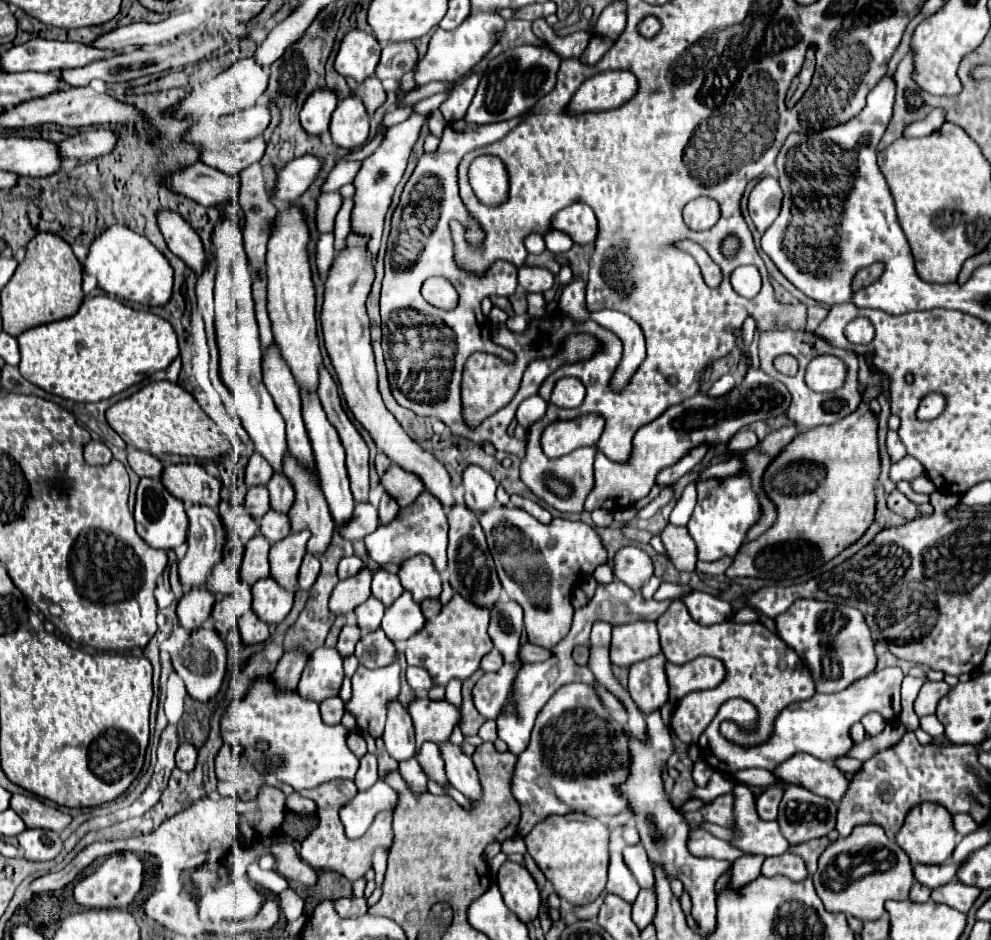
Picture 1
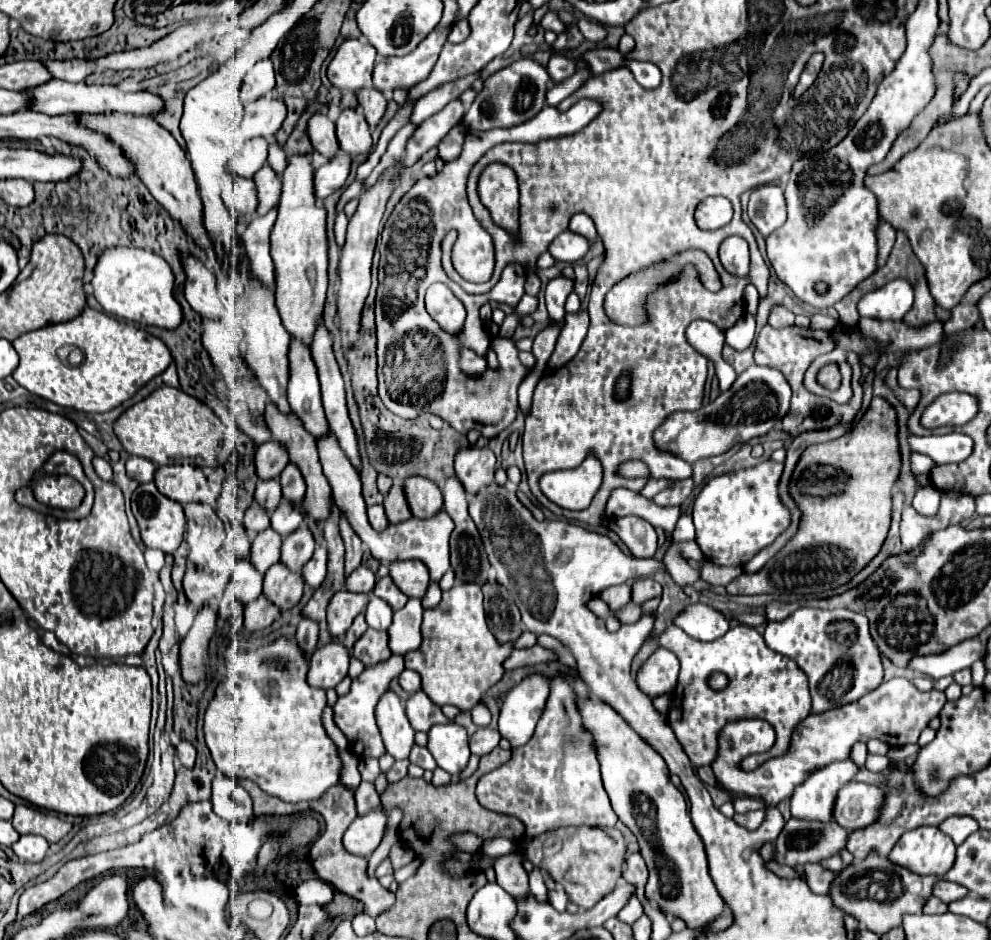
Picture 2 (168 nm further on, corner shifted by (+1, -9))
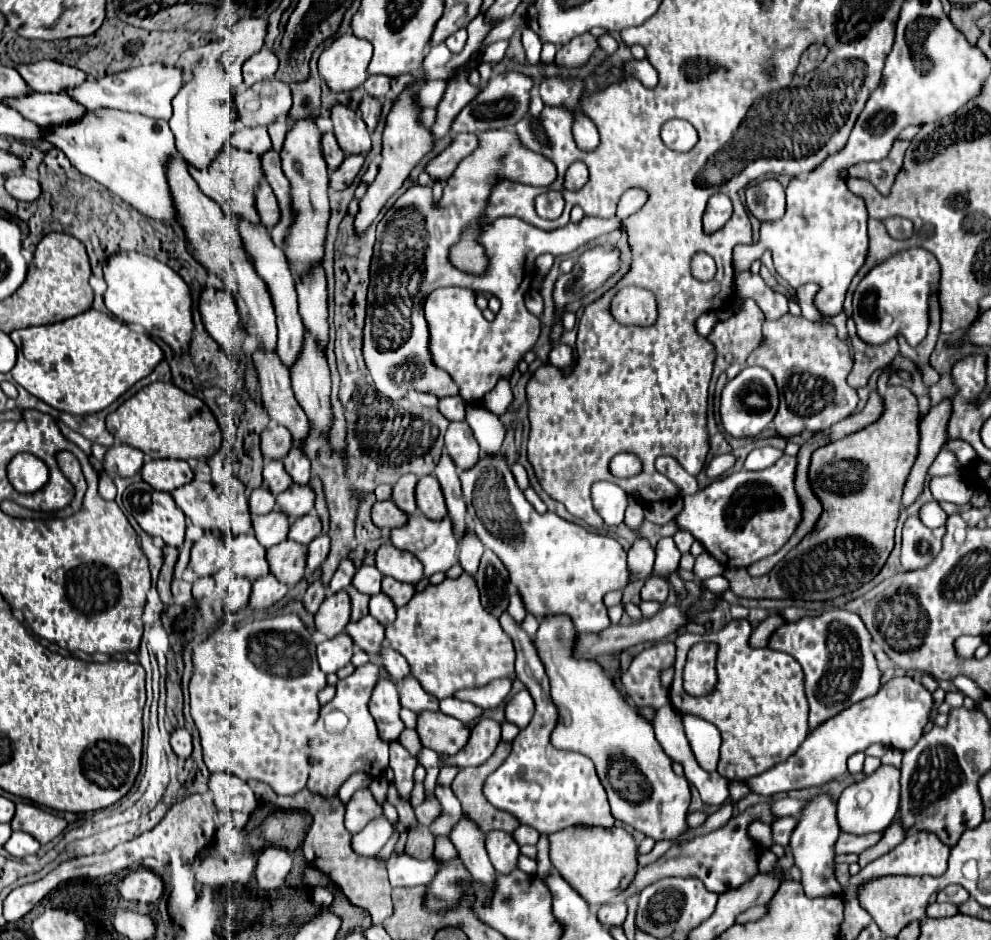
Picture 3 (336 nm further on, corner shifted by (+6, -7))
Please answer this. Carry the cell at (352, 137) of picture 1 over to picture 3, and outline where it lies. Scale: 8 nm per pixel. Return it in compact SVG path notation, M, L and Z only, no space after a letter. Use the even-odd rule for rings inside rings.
M339 104L331 112L331 120L335 126L335 138L347 156L351 154L365 156L371 150L371 138L367 126L355 110Z

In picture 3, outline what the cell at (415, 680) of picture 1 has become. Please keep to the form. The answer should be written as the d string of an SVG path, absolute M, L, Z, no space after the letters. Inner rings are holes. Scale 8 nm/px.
M385 644L381 646L381 660L383 660L383 668L389 672L391 680L395 682L401 682L411 672L407 660L391 646L385 646Z

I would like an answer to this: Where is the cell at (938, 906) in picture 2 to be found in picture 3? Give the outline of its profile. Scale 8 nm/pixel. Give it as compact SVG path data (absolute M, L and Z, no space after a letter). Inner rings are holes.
M929 904L927 906L927 916L929 918L949 918L949 916L955 916L959 914L959 908L953 906L953 904Z

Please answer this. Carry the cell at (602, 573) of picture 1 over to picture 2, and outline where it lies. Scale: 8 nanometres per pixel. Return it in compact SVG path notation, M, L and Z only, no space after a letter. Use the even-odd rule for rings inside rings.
M620 584L620 586L610 586L606 588L600 598L612 608L612 610L618 610L620 606L624 606L628 600L630 600L630 586L628 584Z

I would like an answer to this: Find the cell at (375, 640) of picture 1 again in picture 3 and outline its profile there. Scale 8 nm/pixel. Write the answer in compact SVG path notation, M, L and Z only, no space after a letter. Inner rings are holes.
M371 614L363 616L357 622L349 622L345 630L353 638L353 642L367 654L377 654L381 644L385 642L385 630Z

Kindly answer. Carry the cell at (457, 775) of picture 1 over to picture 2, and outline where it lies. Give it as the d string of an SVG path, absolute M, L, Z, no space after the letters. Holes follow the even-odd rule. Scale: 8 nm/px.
M454 722L434 726L428 734L428 750L432 752L438 768L446 770L450 776L458 776L470 758L466 730Z

